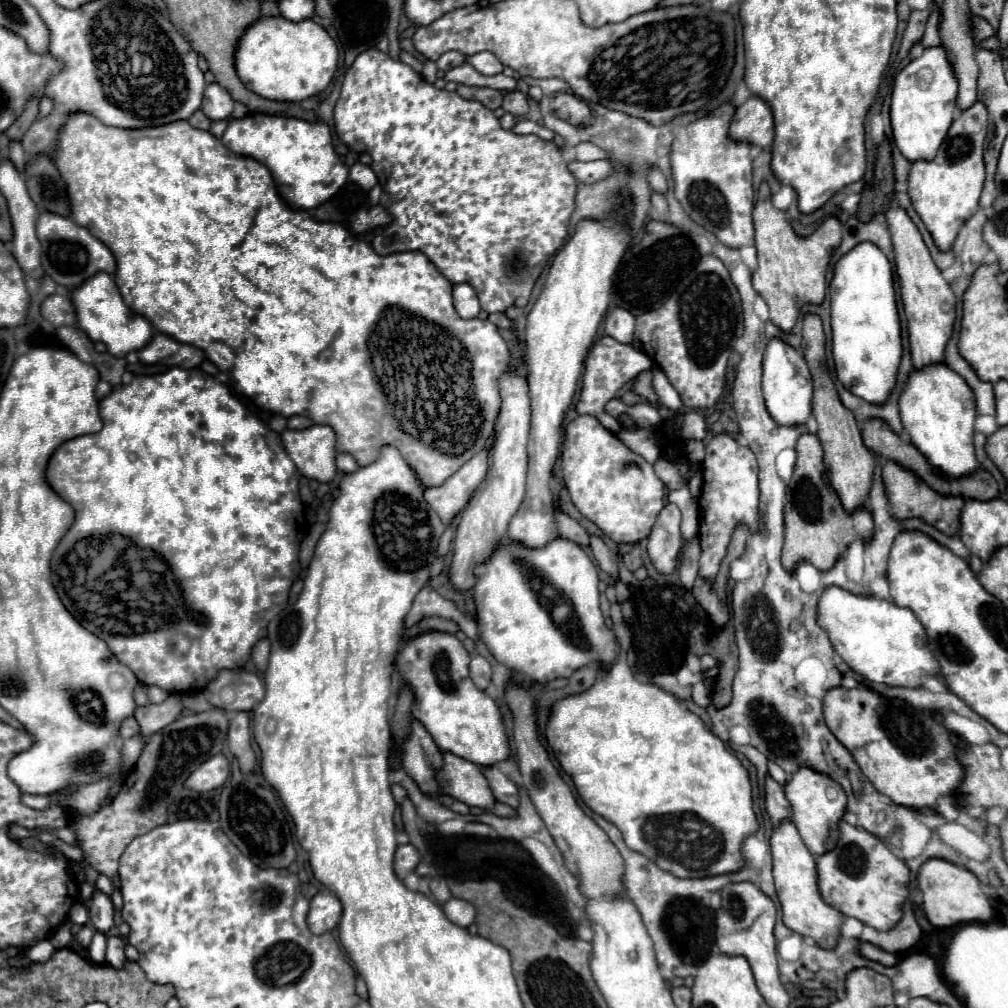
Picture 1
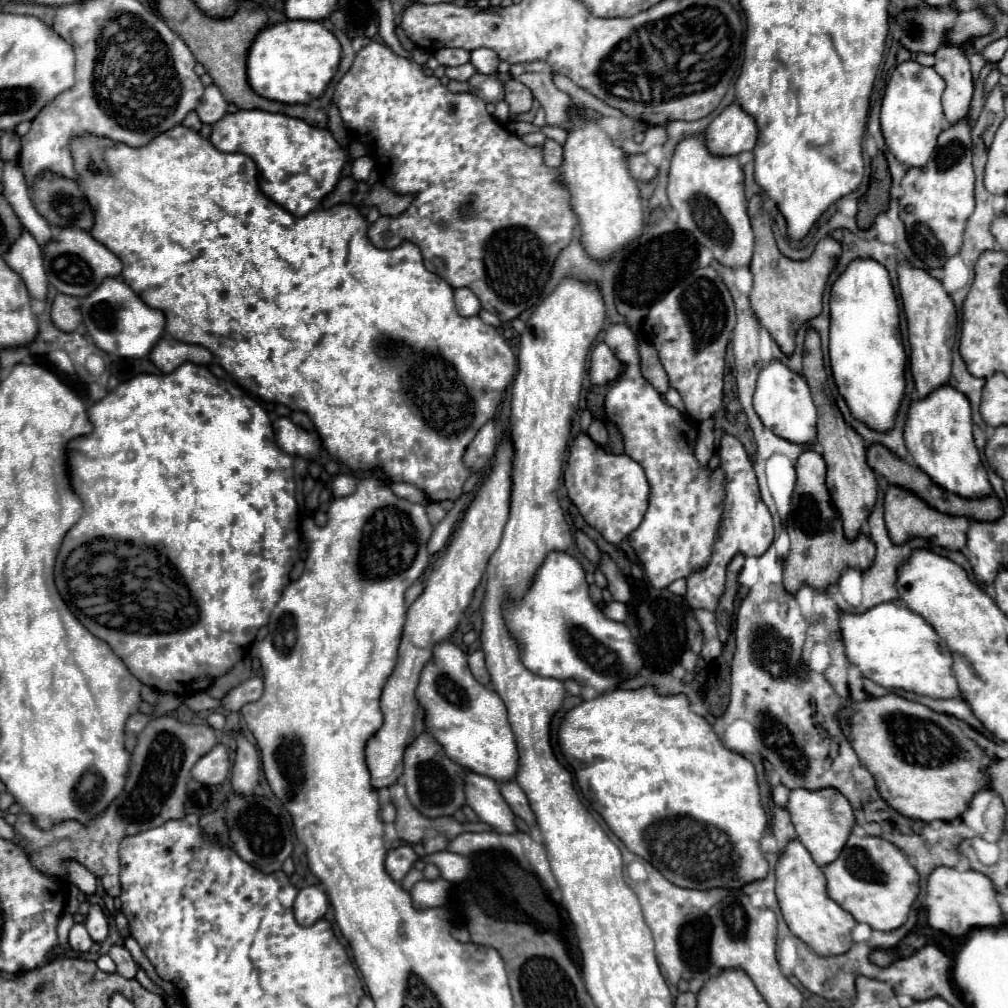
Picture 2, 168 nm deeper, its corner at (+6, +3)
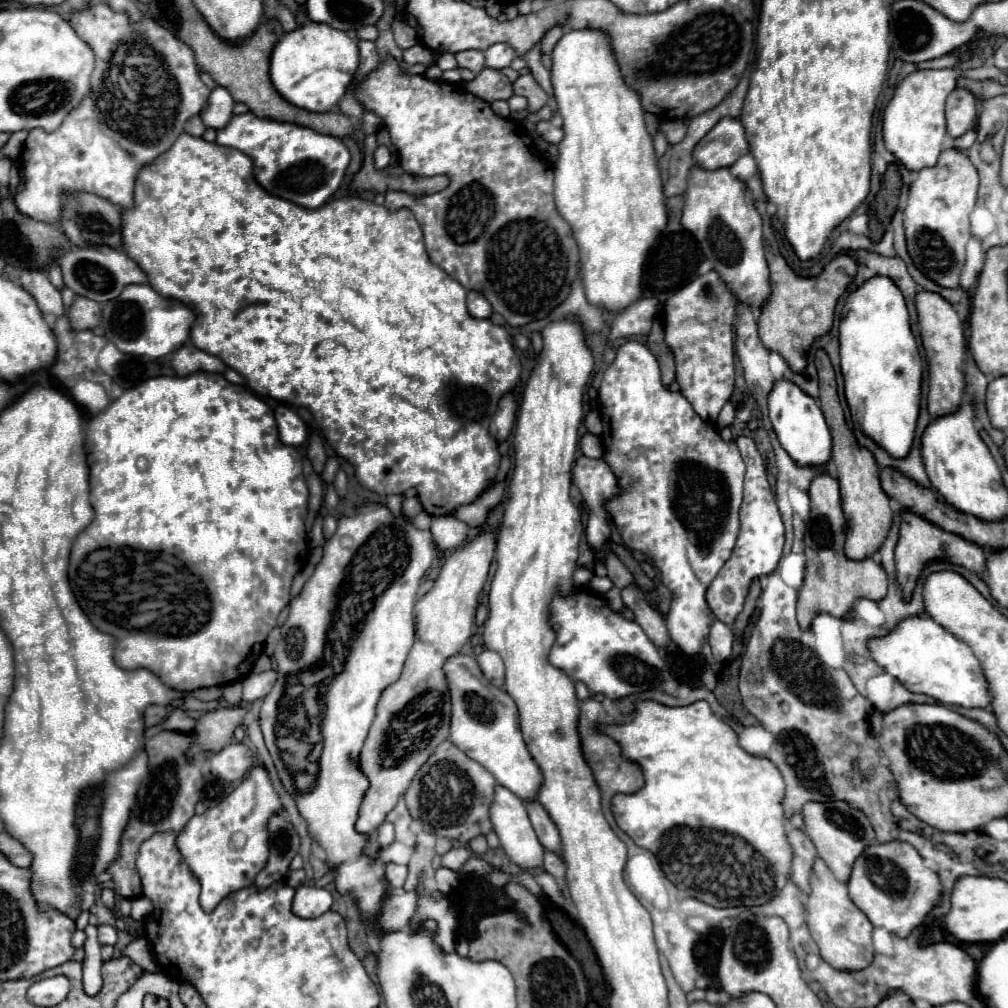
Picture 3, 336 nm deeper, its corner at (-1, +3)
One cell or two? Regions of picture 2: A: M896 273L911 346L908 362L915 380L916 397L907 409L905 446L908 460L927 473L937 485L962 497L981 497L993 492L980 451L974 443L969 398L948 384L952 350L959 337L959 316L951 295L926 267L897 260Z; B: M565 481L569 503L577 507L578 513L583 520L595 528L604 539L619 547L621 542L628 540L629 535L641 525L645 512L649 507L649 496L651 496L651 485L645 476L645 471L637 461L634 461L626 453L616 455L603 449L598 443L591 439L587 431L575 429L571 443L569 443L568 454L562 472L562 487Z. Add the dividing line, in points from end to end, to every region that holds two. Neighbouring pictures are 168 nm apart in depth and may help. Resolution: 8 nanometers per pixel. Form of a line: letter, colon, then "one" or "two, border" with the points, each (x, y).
A: two, border (947, 384), (938, 385), (924, 396), (916, 397)
B: one

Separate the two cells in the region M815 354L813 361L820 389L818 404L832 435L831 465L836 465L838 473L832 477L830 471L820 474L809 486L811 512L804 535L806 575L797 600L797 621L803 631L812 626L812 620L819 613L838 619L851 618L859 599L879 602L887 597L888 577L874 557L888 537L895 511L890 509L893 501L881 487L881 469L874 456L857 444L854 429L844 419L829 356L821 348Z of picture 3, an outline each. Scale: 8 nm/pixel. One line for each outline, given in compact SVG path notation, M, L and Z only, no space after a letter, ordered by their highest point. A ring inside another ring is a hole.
M821 348L815 354L816 357L813 361L816 364L820 389L818 404L820 404L820 409L824 414L833 439L831 465L836 465L836 469L838 469L838 473L835 472L835 475L838 480L841 506L847 523L844 553L846 558L852 561L874 558L878 555L884 540L888 537L890 528L892 528L892 517L895 509L890 509L890 504L893 505L893 501L881 487L881 469L878 468L874 456L868 449L861 448L857 444L854 429L844 419L843 406L838 398L835 370L832 368L829 356Z
M830 471L820 474L809 486L811 512L804 535L806 575L797 600L797 621L803 631L812 626L812 620L819 613L828 613L838 619L851 618L859 599L879 602L887 597L888 577L878 560L867 558L852 561L846 558L847 523L841 506L838 480L836 475L830 477L830 474Z

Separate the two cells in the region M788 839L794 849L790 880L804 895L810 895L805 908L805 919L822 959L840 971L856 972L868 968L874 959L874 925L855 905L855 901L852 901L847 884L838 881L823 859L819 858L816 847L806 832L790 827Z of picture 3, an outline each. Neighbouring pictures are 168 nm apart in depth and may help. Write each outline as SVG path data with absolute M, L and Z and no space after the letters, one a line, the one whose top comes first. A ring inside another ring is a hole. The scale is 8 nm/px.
M789 828L789 843L794 849L790 880L795 883L797 889L804 895L811 893L811 872L815 860L819 858L815 845L810 841L806 832Z
M822 858L815 860L811 872L811 893L806 905L806 921L822 959L832 968L856 972L868 968L874 959L872 922L852 901L847 884L836 879Z

